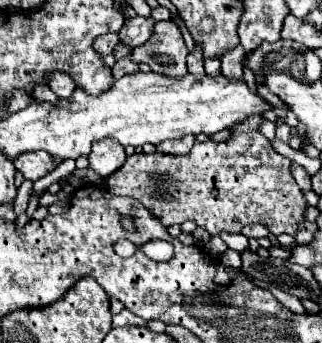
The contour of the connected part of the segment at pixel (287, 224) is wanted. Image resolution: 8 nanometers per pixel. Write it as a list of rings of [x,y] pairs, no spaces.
[[[250,123],[238,125],[238,129],[232,129],[232,135],[228,141],[216,143],[198,143],[188,155],[166,155],[166,153],[134,153],[126,159],[126,163],[106,177],[106,189],[112,195],[126,195],[138,199],[164,227],[180,225],[184,221],[194,221],[196,225],[202,225],[210,231],[210,235],[220,235],[220,231],[228,233],[240,233],[248,223],[260,223],[264,225],[272,235],[288,233],[294,235],[298,231],[298,223],[304,221],[306,201],[302,197],[302,191],[298,183],[294,181],[290,173],[290,159],[278,155],[270,141]]]

